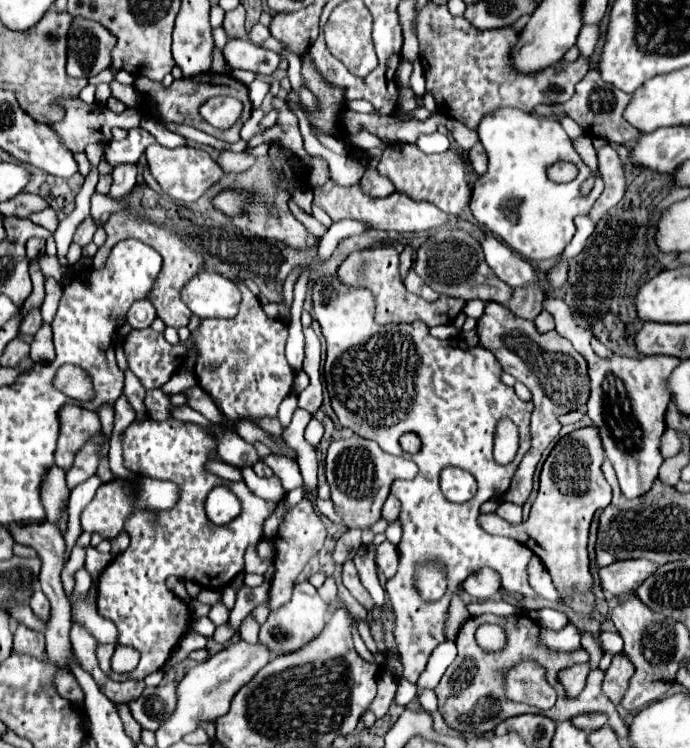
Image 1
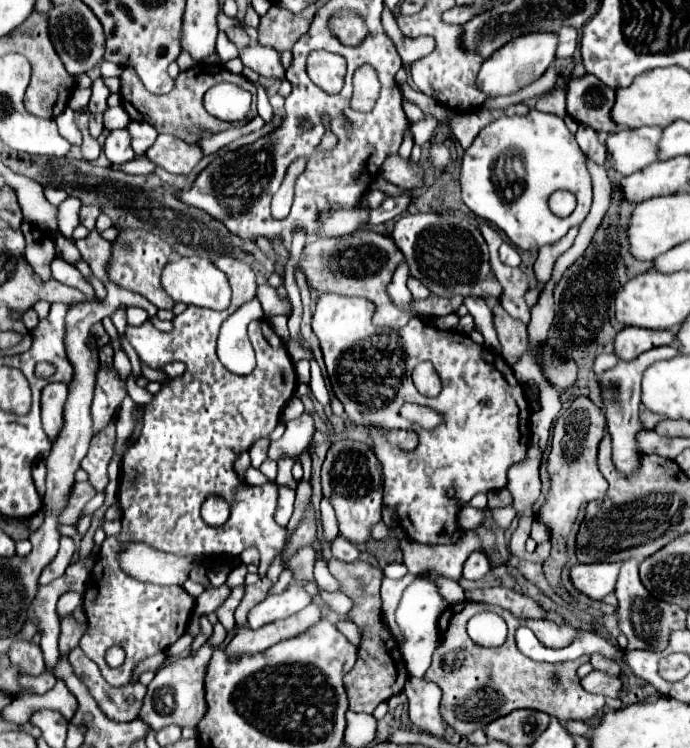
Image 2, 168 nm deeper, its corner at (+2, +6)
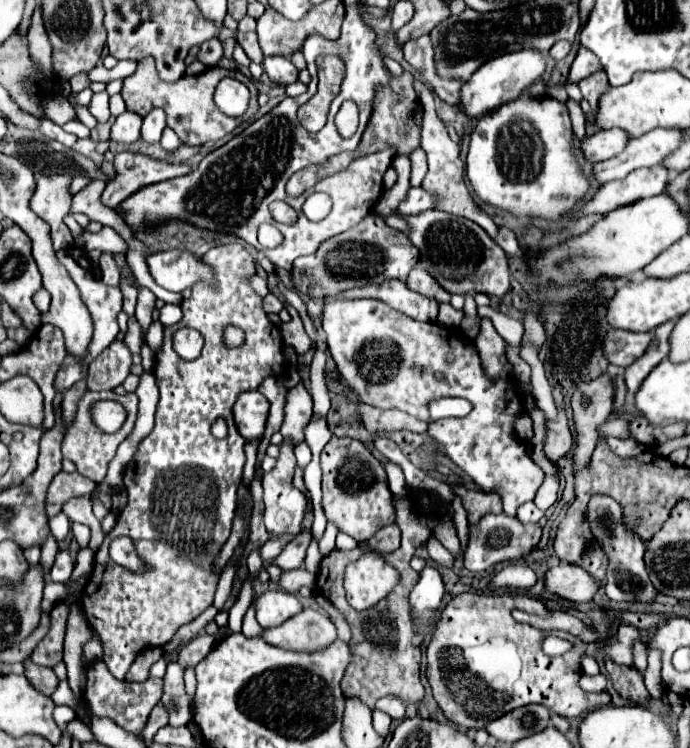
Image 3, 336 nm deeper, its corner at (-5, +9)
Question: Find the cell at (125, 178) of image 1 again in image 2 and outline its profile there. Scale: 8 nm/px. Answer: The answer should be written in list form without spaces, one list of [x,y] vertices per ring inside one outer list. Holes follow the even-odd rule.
[[[127,128],[111,130],[109,136],[105,138],[103,152],[111,162],[117,162],[117,164],[131,162],[135,158],[135,152],[131,150],[131,136],[127,134]]]

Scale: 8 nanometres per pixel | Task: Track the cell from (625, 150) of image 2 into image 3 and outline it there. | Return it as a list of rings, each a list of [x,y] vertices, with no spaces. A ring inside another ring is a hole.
[[[622,129],[598,131],[582,141],[582,151],[588,161],[594,161],[594,163],[606,161],[620,155],[626,149],[628,139],[630,139],[628,133]]]

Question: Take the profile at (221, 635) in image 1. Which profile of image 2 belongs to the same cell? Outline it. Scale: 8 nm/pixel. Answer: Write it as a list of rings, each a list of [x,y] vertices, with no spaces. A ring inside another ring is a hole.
[[[205,644],[199,648],[199,652],[195,656],[183,656],[183,658],[177,658],[177,660],[165,664],[163,668],[159,668],[155,678],[147,686],[147,696],[143,700],[139,718],[143,722],[147,722],[155,732],[165,726],[171,726],[171,724],[177,724],[181,728],[183,726],[195,728],[207,710],[205,692],[203,692],[203,674],[211,660],[211,654],[213,654],[213,646]]]

